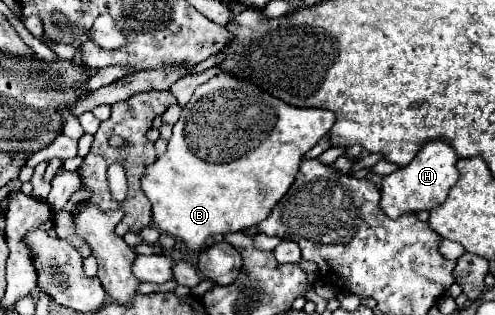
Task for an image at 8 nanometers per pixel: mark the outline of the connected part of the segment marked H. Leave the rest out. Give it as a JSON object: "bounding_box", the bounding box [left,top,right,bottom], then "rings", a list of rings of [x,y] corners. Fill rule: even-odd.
{"bounding_box":[381,140,459,218],"rings":[[[441,140],[425,144],[419,154],[403,168],[395,170],[393,174],[387,174],[381,182],[381,208],[389,218],[397,218],[405,212],[419,212],[419,210],[431,210],[437,208],[447,200],[449,190],[459,180],[457,170],[457,154]]]}

